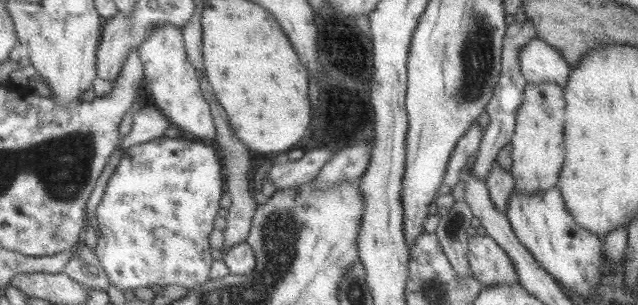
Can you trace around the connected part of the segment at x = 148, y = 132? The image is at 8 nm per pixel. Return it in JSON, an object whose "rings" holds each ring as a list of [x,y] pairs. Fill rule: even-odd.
{"rings":[[[148,103],[143,111],[133,116],[132,130],[122,139],[124,150],[164,136],[172,125],[169,117],[152,103]]]}

